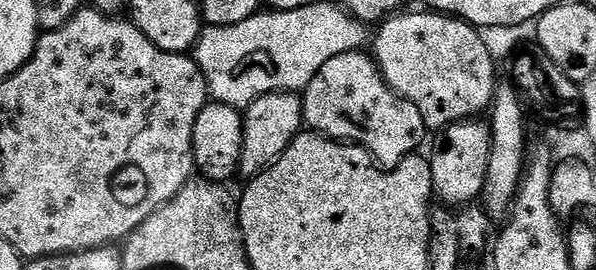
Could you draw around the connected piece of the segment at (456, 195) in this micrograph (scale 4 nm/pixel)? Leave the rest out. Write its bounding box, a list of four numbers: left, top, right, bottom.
[429,120,493,208]

